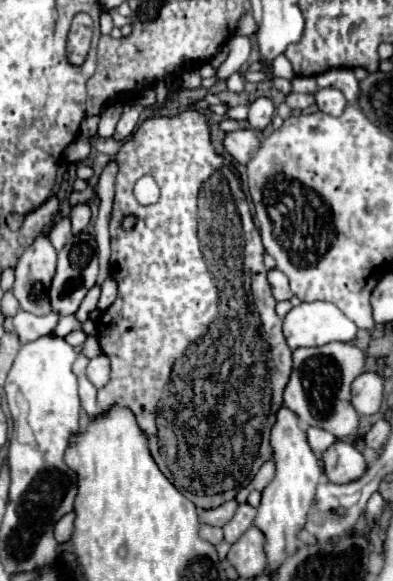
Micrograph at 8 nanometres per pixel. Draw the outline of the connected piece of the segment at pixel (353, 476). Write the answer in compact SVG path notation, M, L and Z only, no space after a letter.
M336 442L332 444L324 454L324 474L334 484L348 484L358 480L366 472L366 460L364 456L352 446L350 442Z

